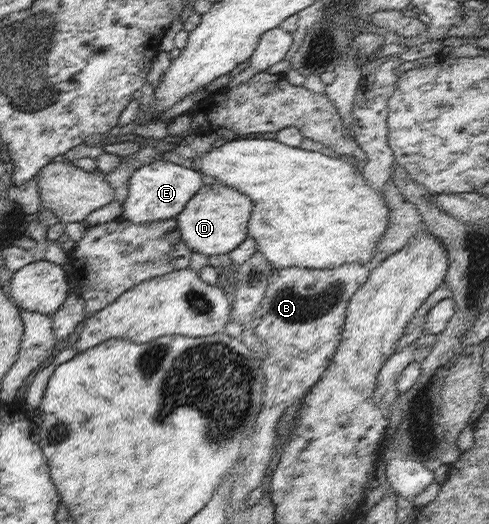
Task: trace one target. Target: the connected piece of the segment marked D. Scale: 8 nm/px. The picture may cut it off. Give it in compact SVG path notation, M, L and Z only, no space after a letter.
M216 179L215 183L201 187L175 218L183 241L193 252L207 256L221 255L221 253L231 253L245 241L251 209L251 198L247 199L247 196L238 189Z

